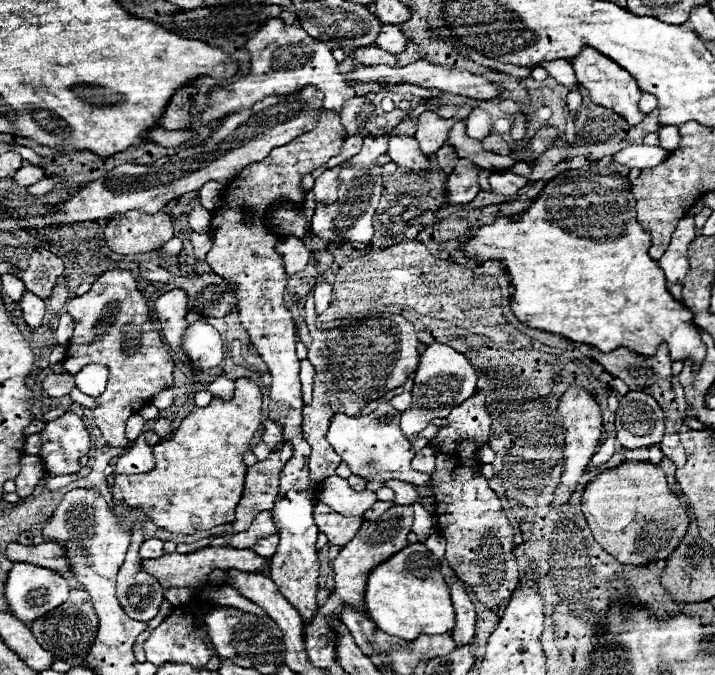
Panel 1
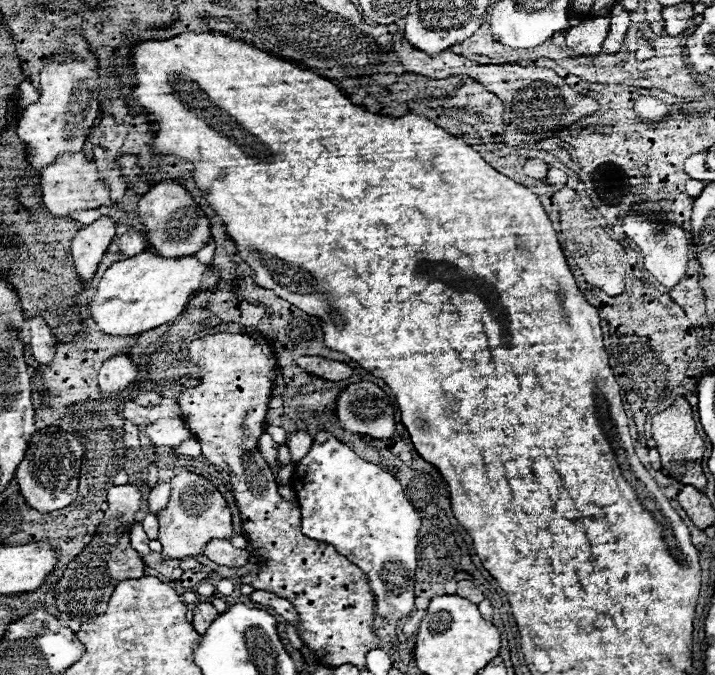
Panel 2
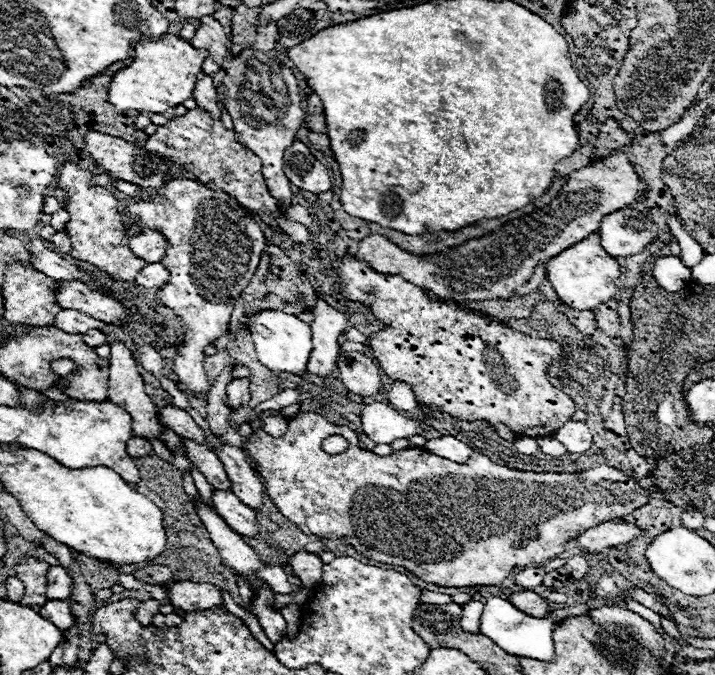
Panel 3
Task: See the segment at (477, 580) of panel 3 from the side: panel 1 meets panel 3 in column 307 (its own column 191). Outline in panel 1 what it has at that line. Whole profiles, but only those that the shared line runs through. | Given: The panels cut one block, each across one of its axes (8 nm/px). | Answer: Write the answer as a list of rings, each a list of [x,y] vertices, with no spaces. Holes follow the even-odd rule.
[[[238,378],[236,392],[230,400],[214,398],[204,408],[196,406],[168,440],[152,448],[156,464],[150,472],[114,474],[114,486],[112,486],[114,502],[124,502],[130,508],[142,508],[156,526],[178,534],[194,534],[226,522],[234,522],[234,508],[240,502],[246,476],[242,456],[246,450],[250,450],[252,438],[262,424],[260,408],[262,408],[260,386],[252,378]]]

